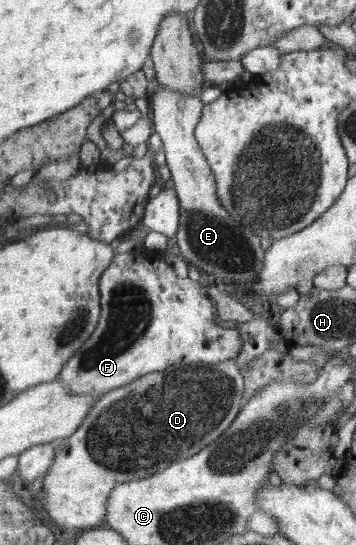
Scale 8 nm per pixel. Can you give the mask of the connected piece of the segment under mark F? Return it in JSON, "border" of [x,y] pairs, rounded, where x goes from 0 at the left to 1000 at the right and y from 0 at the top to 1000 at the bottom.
{"border":[[[382,450],[379,455],[360,464],[326,466],[309,490],[303,490],[303,494],[287,501],[287,508],[281,508],[278,532],[284,541],[284,587],[278,589],[278,596],[256,620],[230,635],[230,640],[211,650],[185,672],[180,672],[180,679],[174,679],[169,690],[163,690],[163,695],[180,701],[180,706],[185,706],[202,721],[219,721],[219,725],[287,727],[306,721],[312,716],[385,699],[388,692],[402,694],[410,686],[455,683],[455,679],[466,679],[466,675],[478,675],[478,672],[545,670],[556,664],[618,670],[638,662],[663,661],[674,646],[680,646],[680,631],[685,631],[685,626],[680,626],[674,609],[657,604],[657,598],[643,594],[618,598],[618,594],[607,591],[607,576],[601,576],[607,565],[601,565],[601,554],[596,554],[584,541],[584,532],[573,528],[562,516],[537,514],[528,508],[506,510],[506,506],[489,499],[489,492],[452,473],[452,464],[430,462],[396,450]]]}

